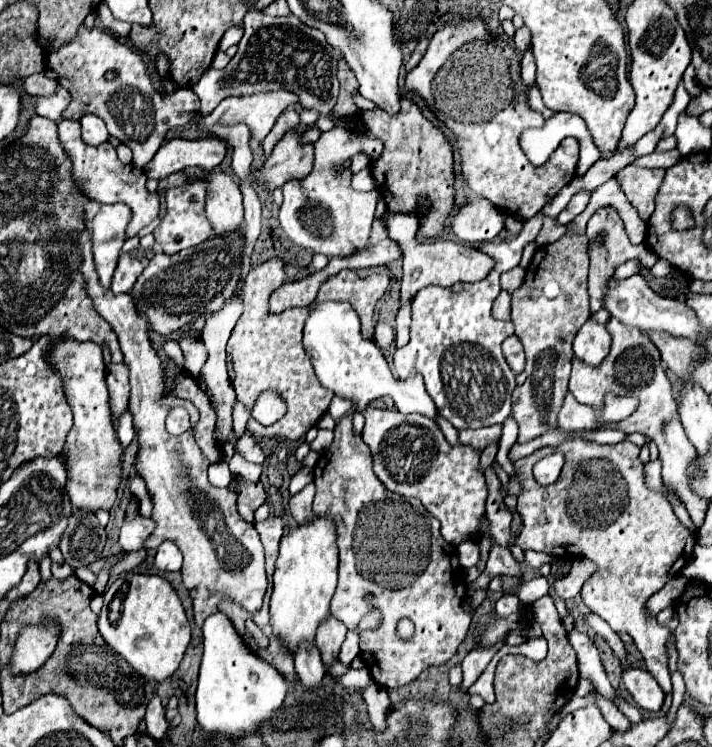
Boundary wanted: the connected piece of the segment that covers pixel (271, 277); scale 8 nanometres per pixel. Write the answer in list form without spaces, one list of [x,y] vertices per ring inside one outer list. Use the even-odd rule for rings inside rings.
[[[273,257],[249,271],[245,285],[241,287],[241,301],[245,309],[227,343],[227,365],[239,403],[243,403],[249,411],[263,391],[273,391],[287,403],[287,413],[279,421],[265,427],[259,421],[249,419],[247,431],[255,437],[281,437],[297,441],[307,435],[307,431],[315,427],[319,417],[329,409],[333,391],[327,391],[319,383],[313,363],[303,349],[303,327],[307,315],[311,313],[311,305],[287,309],[283,313],[269,313],[269,297],[277,287],[281,287],[281,283],[285,283],[285,269],[287,263]]]

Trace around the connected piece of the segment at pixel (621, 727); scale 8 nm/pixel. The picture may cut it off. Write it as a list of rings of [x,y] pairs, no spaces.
[[[599,699],[597,701],[597,707],[601,709],[601,713],[603,713],[603,717],[611,723],[611,727],[615,729],[615,731],[629,731],[629,727],[631,727],[631,721],[613,705],[613,703],[609,703],[609,701],[605,701],[605,699]]]

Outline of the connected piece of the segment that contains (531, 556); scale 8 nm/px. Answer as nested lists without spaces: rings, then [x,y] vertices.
[[[527,549],[527,551],[525,551],[525,563],[527,563],[527,565],[531,565],[531,567],[535,567],[535,569],[539,569],[543,563],[551,563],[551,561],[553,561],[553,557],[551,557],[551,555],[547,555],[547,553],[531,551],[531,549]]]

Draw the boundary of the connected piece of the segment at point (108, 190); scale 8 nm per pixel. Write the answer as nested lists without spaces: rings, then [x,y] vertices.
[[[61,119],[57,123],[59,127],[59,135],[61,135],[61,143],[67,151],[67,155],[71,157],[73,161],[73,175],[77,179],[77,185],[79,189],[93,201],[99,201],[99,203],[127,203],[133,211],[133,219],[127,227],[127,237],[133,237],[137,235],[143,227],[149,227],[157,215],[159,215],[159,197],[157,193],[149,193],[145,189],[145,173],[143,169],[137,169],[133,167],[131,163],[125,165],[119,161],[117,157],[117,151],[111,143],[101,143],[97,147],[93,145],[87,145],[83,139],[81,139],[81,123],[79,121],[69,121],[69,119]]]

